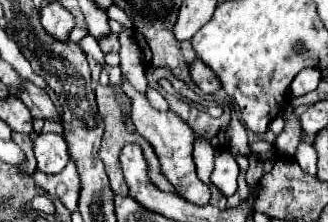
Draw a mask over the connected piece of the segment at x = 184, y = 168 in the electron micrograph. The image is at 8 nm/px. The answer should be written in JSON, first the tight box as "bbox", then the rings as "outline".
{"bbox":[122,77,210,205],"outline":[[[122,77],[122,91],[130,97],[132,101],[132,121],[138,129],[138,133],[150,141],[150,145],[154,147],[154,153],[158,155],[160,159],[160,167],[162,167],[162,173],[164,177],[174,185],[176,193],[180,197],[184,197],[186,201],[194,203],[194,205],[206,205],[210,201],[210,189],[206,183],[202,183],[196,175],[196,165],[194,165],[194,159],[192,159],[192,149],[194,149],[194,135],[190,131],[190,127],[172,111],[156,111],[144,93],[136,91],[124,77]]]}

